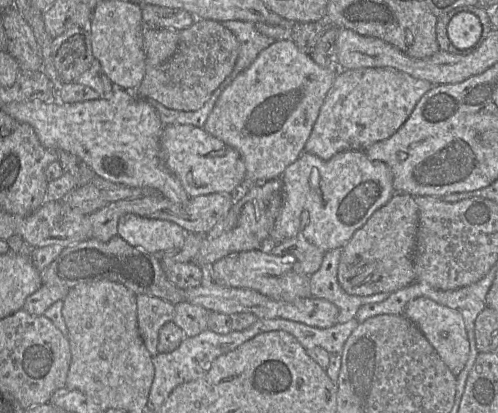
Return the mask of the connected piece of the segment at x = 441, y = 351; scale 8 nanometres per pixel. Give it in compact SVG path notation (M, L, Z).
M417 297L407 303L404 315L419 327L453 375L458 376L469 357L469 342L462 314L427 297Z

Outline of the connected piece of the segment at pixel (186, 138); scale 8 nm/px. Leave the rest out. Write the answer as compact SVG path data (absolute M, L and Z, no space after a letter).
M171 124L163 129L160 139L161 155L166 167L180 180L190 198L211 193L242 193L247 188L245 184L246 166L233 147L209 134L203 127L189 124Z

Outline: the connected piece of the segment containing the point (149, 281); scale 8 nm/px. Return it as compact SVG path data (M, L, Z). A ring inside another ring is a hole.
M115 236L108 241L90 238L68 246L44 271L40 272L43 285L72 288L83 283L110 280L122 283L136 295L159 297L174 305L185 301L186 289L178 288L168 280L159 256L130 245L120 236Z

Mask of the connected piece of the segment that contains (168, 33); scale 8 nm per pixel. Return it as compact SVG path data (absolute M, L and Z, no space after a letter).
M146 28L144 31L144 51L146 65L159 66L176 51L179 31L170 28Z

